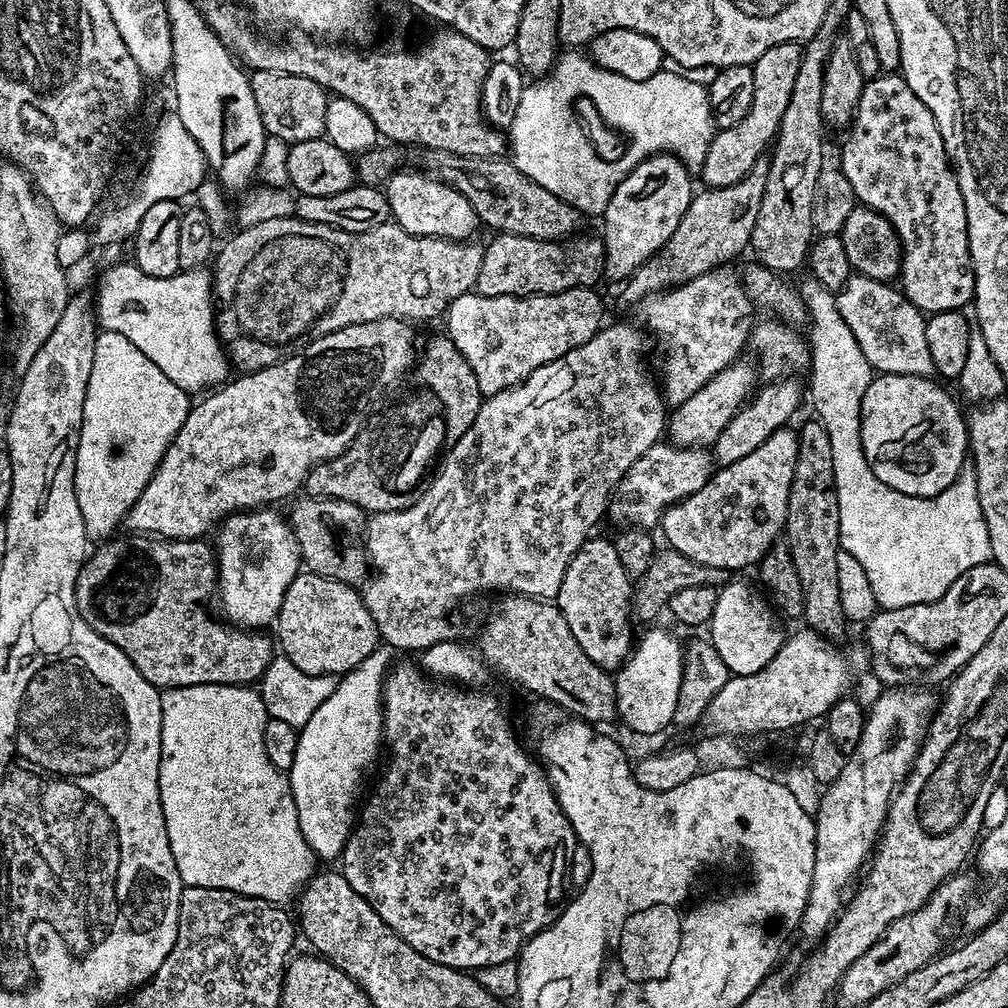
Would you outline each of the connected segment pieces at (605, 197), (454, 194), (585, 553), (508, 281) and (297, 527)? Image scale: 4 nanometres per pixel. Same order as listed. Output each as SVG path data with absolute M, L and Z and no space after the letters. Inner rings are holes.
M561 55L550 73L550 79L533 83L536 84L533 88L532 85L525 87L518 102L510 129L513 134L510 136L512 163L518 166L518 170L535 178L538 186L548 188L550 194L558 194L562 202L570 202L570 206L577 208L585 217L596 218L603 217L604 208L610 202L620 179L649 156L671 154L690 170L699 169L718 127L712 115L707 87L691 80L688 77L691 75L676 72L661 70L645 80L631 80L600 68L587 55ZM576 103L584 107L584 116L576 116Z
M397 170L386 181L388 205L392 211L391 219L402 230L415 236L433 236L443 240L467 241L478 229L474 206L458 190L449 184L441 184L431 175L419 176L416 172Z
M611 539L585 540L566 566L566 574L562 578L558 594L554 597L554 603L562 618L566 618L578 646L586 650L586 658L590 658L590 662L600 668L619 669L634 647L633 591L633 581L626 574L622 558L618 558L618 550Z
M507 234L493 235L492 241L487 241L484 249L484 257L482 258L482 270L478 270L478 278L476 279L475 291L481 292L483 296L556 296L560 292L566 290L574 290L575 288L590 288L599 285L599 280L604 276L604 242L599 235L584 236L585 234L577 234L567 237L559 242L551 240L536 240L532 236L509 236Z
M303 499L295 501L297 504L293 506L292 516L290 515L292 533L300 547L303 567L307 571L317 572L320 576L343 584L359 585L370 572L368 557L362 543L366 527L364 509L345 500Z

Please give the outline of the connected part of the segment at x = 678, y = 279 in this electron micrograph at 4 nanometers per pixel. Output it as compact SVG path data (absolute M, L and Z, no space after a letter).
M762 158L738 182L721 188L708 188L693 195L678 230L670 234L665 244L642 266L638 266L627 280L623 281L620 300L624 304L639 306L647 296L655 292L666 292L679 284L690 282L702 274L727 265L743 248L752 243L754 226L761 209L762 194L766 190L768 160Z

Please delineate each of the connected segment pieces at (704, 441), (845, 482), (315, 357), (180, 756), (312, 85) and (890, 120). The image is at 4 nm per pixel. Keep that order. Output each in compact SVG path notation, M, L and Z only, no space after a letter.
M740 358L728 364L715 378L706 382L706 386L698 390L698 394L690 394L686 402L671 409L666 420L666 436L671 443L680 448L704 448L719 441L722 430L726 430L726 422L730 422L730 418L734 418L734 414L744 407L757 387L757 365L751 359L744 359Z
M805 279L804 285L799 285L798 291L800 297L804 299L804 305L808 311L808 319L810 321L810 329L812 328L812 336L810 335L810 373L812 372L812 392L810 388L810 400L812 396L812 404L816 407L815 415L819 421L824 424L826 433L830 436L831 453L834 460L834 482L837 486L839 521L841 522L840 546L843 552L850 554L862 566L862 570L866 570L866 578L870 578L870 590L874 590L874 598L877 605L881 609L901 608L902 606L914 606L915 604L934 604L938 598L942 598L942 594L946 594L946 590L950 590L950 586L954 586L954 582L958 582L958 578L962 578L962 574L966 574L966 570L970 570L979 564L987 564L992 560L992 547L990 546L990 530L986 530L986 518L982 514L982 502L978 498L978 482L976 481L976 473L972 470L965 470L960 473L957 480L953 480L952 485L942 494L937 496L911 496L910 494L902 494L896 488L886 486L886 482L882 482L878 478L878 474L874 474L874 470L870 470L870 466L864 457L862 450L862 430L860 429L860 415L862 414L862 398L866 394L866 390L870 386L870 382L874 379L874 371L870 362L866 360L862 349L858 346L858 341L854 338L853 332L842 320L836 305L836 296L826 286L822 286L817 280Z
M387 316L374 322L346 326L342 330L334 330L330 334L312 341L311 344L304 345L302 350L293 352L291 356L279 360L276 364L266 366L257 372L245 372L239 377L241 380L229 379L215 390L209 391L203 397L205 400L201 404L193 403L189 407L186 422L182 422L178 434L170 442L170 446L166 450L162 462L154 470L146 490L142 490L138 502L134 502L134 506L128 511L127 527L132 527L129 529L133 533L147 534L165 540L194 540L208 534L204 532L210 531L209 533L211 533L221 521L233 514L260 510L265 506L275 505L272 504L275 500L284 500L287 496L292 495L295 497L297 495L295 492L299 493L303 489L304 480L315 464L333 460L335 456L340 456L355 443L358 433L363 430L365 424L369 423L370 417L373 415L372 407L375 406L379 396L383 394L384 388L390 387L403 374L405 377L405 374L413 367L418 356L418 348L417 345L416 348L412 345L412 328L411 323L394 316Z
M283 654L273 655L270 666L264 671L258 681L260 696L252 686L242 684L199 684L198 686L186 686L185 688L170 688L161 695L162 702L162 754L160 755L160 801L166 818L166 834L170 838L170 850L174 854L174 866L178 866L181 885L190 888L221 888L237 892L243 896L263 893L264 888L264 823L272 820L272 893L270 899L273 904L288 906L295 901L300 893L304 891L304 885L312 879L318 868L318 857L312 853L312 848L302 836L302 826L298 824L298 810L294 806L292 787L287 775L276 769L274 762L266 758L266 722L271 717L278 722L286 722L289 726L302 729L306 722L310 722L310 714L330 698L336 689L337 677L330 674L306 674L306 670L298 670L290 658Z
M255 70L249 75L248 81L254 96L254 106L258 108L262 126L268 136L276 136L289 146L324 136L326 106L330 96L322 86L318 86L318 82L274 70Z
M881 74L865 83L856 107L856 117L845 132L848 133L840 148L838 165L849 179L857 201L885 216L899 236L903 260L898 284L904 297L925 314L967 309L967 304L969 307L973 303L976 294L976 275L968 245L966 206L948 151L944 149L942 134L934 122L934 114L930 114L918 94L910 90L903 75Z

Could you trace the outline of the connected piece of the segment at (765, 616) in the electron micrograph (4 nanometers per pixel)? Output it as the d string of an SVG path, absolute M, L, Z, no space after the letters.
M735 580L725 584L718 591L718 602L710 621L710 629L712 628L710 639L714 650L718 650L718 654L722 654L722 662L726 662L731 675L758 674L758 670L762 670L762 666L766 666L766 662L770 662L770 658L774 658L778 654L778 650L786 639L786 631L784 632L783 626L780 625L781 617L774 611L773 605L763 595L760 597L750 585Z

